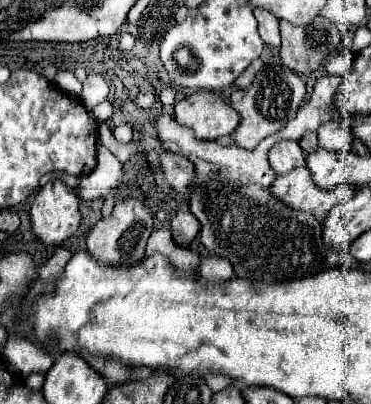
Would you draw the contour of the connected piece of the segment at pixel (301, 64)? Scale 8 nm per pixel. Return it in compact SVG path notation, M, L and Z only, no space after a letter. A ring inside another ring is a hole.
M318 16L308 26L294 26L286 20L280 20L280 32L282 64L298 74L310 74L320 68L330 56L328 52L341 44L336 24L324 16Z

